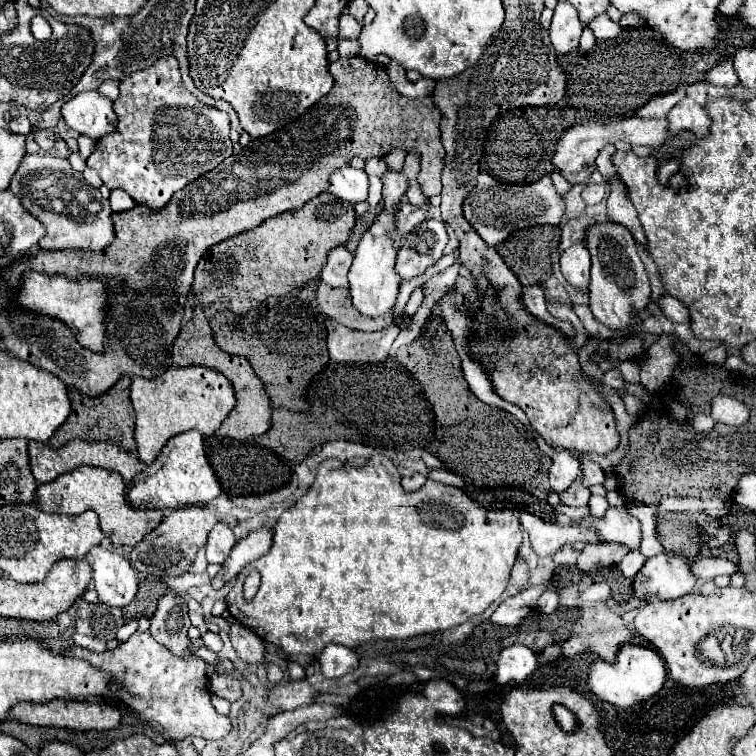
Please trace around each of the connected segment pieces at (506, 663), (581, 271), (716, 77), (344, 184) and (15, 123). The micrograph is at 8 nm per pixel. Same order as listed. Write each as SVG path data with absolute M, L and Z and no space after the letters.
M513 644L499 654L495 680L497 684L509 684L509 682L521 684L535 668L537 668L535 654L523 644Z
M585 244L569 246L561 254L559 264L561 264L561 274L573 288L581 292L589 290L589 252Z
M723 58L719 60L709 72L707 72L707 82L711 84L721 84L721 86L733 86L737 84L737 74L733 70L733 62L731 58Z
M341 168L331 176L329 192L349 204L365 202L369 194L369 176L361 168Z
M19 116L19 118L15 118L15 120L9 122L9 130L15 132L15 134L27 136L31 132L31 122L29 122L27 116Z

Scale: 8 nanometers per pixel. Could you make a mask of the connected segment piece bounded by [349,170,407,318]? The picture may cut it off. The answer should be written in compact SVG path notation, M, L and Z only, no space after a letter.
M389 170L383 178L383 212L377 216L375 224L363 234L357 250L355 250L355 258L349 270L349 298L353 308L365 316L365 318L379 318L383 314L387 314L399 296L399 274L393 270L395 266L395 254L401 248L401 238L395 232L393 226L393 218L399 210L399 202L407 190L407 178L401 172L393 172Z

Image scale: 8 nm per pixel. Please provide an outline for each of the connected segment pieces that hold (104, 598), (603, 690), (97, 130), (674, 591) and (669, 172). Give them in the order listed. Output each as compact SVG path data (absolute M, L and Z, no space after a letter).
M95 546L89 552L89 558L93 568L93 586L99 600L115 608L131 604L137 592L137 576L129 560L103 546Z
M623 644L615 656L615 662L609 664L605 660L595 660L591 664L587 686L597 698L627 710L659 694L659 690L665 684L665 674L667 674L667 668L659 652L639 644Z
M99 92L77 94L61 106L61 116L69 128L93 140L109 134L117 124L111 100L107 100Z
M667 552L649 558L643 568L637 572L637 576L633 578L633 598L651 602L651 598L657 600L675 600L681 598L685 594L689 594L695 588L697 580L693 578L693 574L689 572L689 558L681 558L681 556L671 556Z
M677 158L663 160L663 162L661 162L661 166L659 166L659 172L657 172L657 176L659 176L659 182L661 182L663 186L669 186L669 180L671 180L671 176L673 176L673 174L677 174L679 170L681 170L681 162L679 162Z

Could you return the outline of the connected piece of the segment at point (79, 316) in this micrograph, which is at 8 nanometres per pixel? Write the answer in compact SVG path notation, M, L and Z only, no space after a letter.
M27 272L23 276L23 288L19 292L19 304L29 308L29 310L37 310L39 314L49 314L53 318L59 318L63 320L79 338L79 342L93 350L93 352L101 352L103 350L103 336L105 336L105 326L103 326L103 312L105 312L105 292L103 292L103 282L99 278L79 278L77 282L75 280L69 280L65 276L45 276L45 274L39 274L39 272Z

